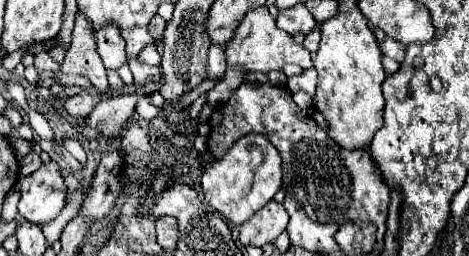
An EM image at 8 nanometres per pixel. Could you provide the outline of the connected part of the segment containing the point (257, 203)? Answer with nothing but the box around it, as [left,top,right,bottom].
[202,135,282,225]

